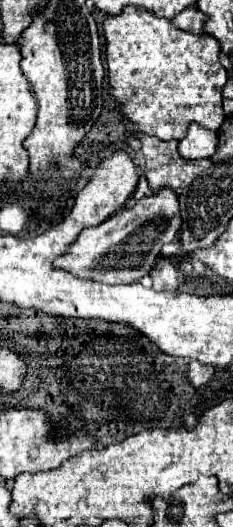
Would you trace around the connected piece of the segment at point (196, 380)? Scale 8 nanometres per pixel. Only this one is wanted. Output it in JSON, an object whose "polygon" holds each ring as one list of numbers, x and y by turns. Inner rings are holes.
{"polygon":[[190,361,188,371,186,371,186,379,190,381,190,385,200,387,212,377,212,373,214,373,212,365,200,365,198,361]]}

